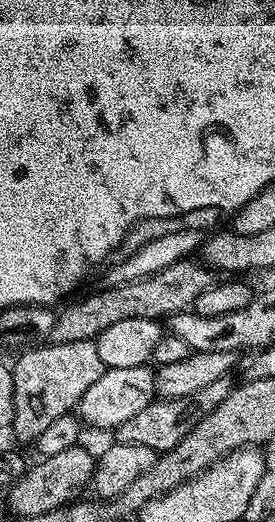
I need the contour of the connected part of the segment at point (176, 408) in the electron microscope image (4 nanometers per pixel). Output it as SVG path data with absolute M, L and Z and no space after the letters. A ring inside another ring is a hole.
M231 378L219 379L206 385L206 389L198 389L198 393L190 393L190 397L177 399L157 397L150 405L146 405L146 409L140 410L135 417L130 417L130 421L122 421L122 425L114 432L115 442L146 445L146 449L154 449L157 453L174 449L178 441L182 441L202 421L202 417L214 413L214 409L222 405L222 401L232 392L233 386Z

